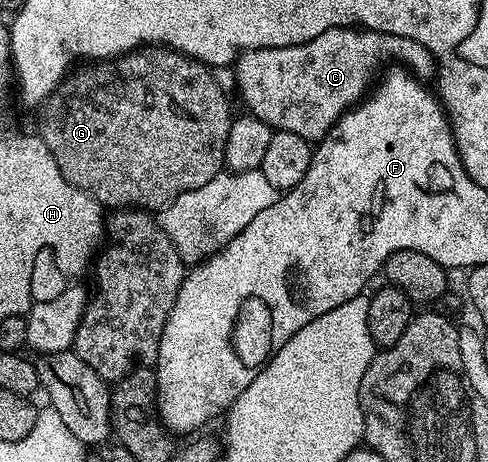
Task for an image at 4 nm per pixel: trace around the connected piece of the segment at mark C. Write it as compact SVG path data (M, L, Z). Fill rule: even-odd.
M347 26L322 32L322 36L314 36L314 40L306 44L286 48L245 50L234 63L234 73L238 94L244 97L245 104L252 109L249 110L251 117L260 118L266 125L271 126L273 131L294 132L307 142L315 144L327 136L330 128L342 115L369 93L377 77L376 69L383 62L399 64L421 80L428 80L428 77L431 79L437 73L437 59L422 44L414 40L406 40L402 36L390 36L373 30Z

